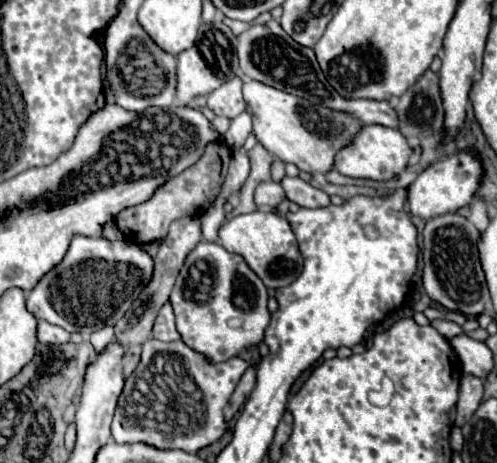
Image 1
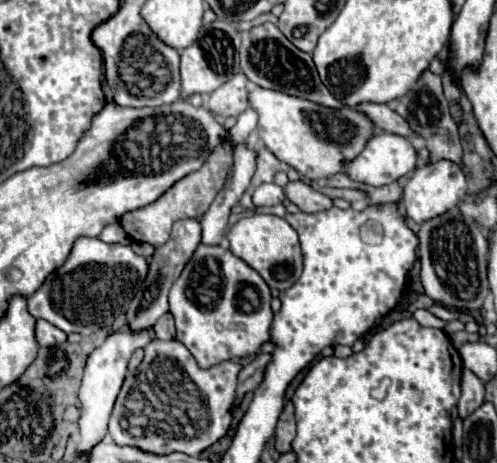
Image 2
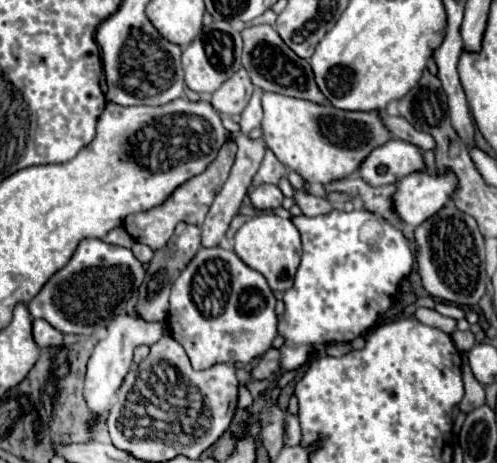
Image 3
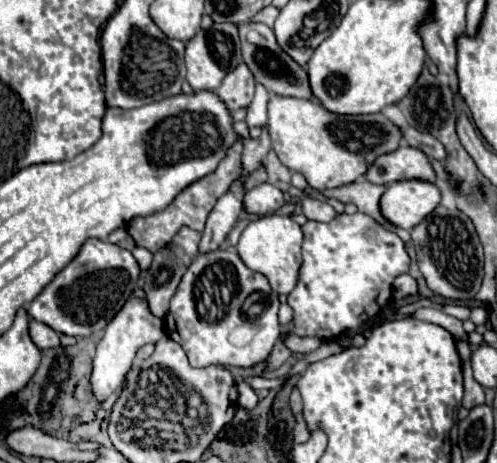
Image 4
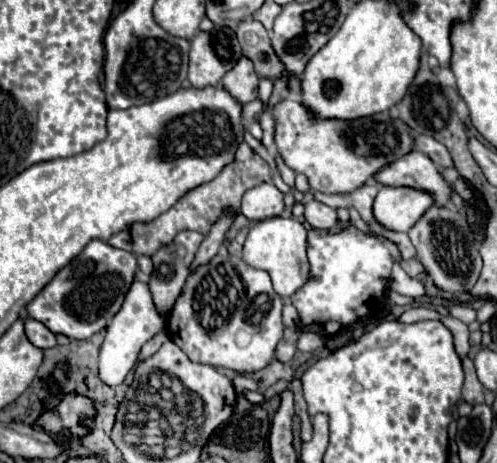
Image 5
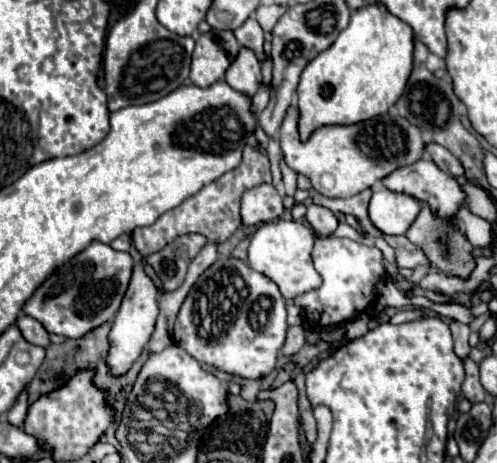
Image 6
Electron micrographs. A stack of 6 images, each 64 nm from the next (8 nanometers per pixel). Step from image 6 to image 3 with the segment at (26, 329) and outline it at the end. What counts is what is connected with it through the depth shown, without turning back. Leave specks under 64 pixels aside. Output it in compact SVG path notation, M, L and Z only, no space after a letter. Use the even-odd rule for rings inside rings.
M34 319L32 334L34 334L34 342L40 348L62 346L62 334L56 328L52 328L46 320Z

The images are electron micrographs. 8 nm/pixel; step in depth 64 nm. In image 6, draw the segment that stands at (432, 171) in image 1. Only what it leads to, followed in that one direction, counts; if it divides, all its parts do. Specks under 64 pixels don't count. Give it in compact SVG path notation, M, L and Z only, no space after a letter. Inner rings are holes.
M374 190L368 206L372 224L382 234L404 234L422 208L422 202L412 196L384 190Z

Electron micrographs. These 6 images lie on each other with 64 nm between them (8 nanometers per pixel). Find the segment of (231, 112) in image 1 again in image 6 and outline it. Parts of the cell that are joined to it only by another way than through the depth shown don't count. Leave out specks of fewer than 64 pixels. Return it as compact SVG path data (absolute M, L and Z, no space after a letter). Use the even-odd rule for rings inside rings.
M240 48L236 60L226 72L226 82L248 96L254 96L256 90L262 84L262 72L260 72L260 60L250 48Z

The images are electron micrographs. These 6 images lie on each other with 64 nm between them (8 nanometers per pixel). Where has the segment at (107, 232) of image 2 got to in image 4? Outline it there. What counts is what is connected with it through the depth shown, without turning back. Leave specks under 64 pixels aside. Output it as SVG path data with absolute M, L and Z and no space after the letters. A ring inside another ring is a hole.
M118 228L118 230L114 230L114 232L110 234L108 240L110 240L112 244L120 246L120 248L130 248L130 234L126 232L126 228Z

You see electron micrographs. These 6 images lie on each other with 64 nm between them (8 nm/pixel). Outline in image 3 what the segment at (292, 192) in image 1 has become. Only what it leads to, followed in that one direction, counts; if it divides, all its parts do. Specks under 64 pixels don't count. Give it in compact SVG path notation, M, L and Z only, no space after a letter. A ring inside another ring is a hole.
M296 190L294 200L296 200L296 204L300 204L304 216L324 216L324 214L334 210L332 204L326 198L312 196L312 194L304 192L304 190Z

